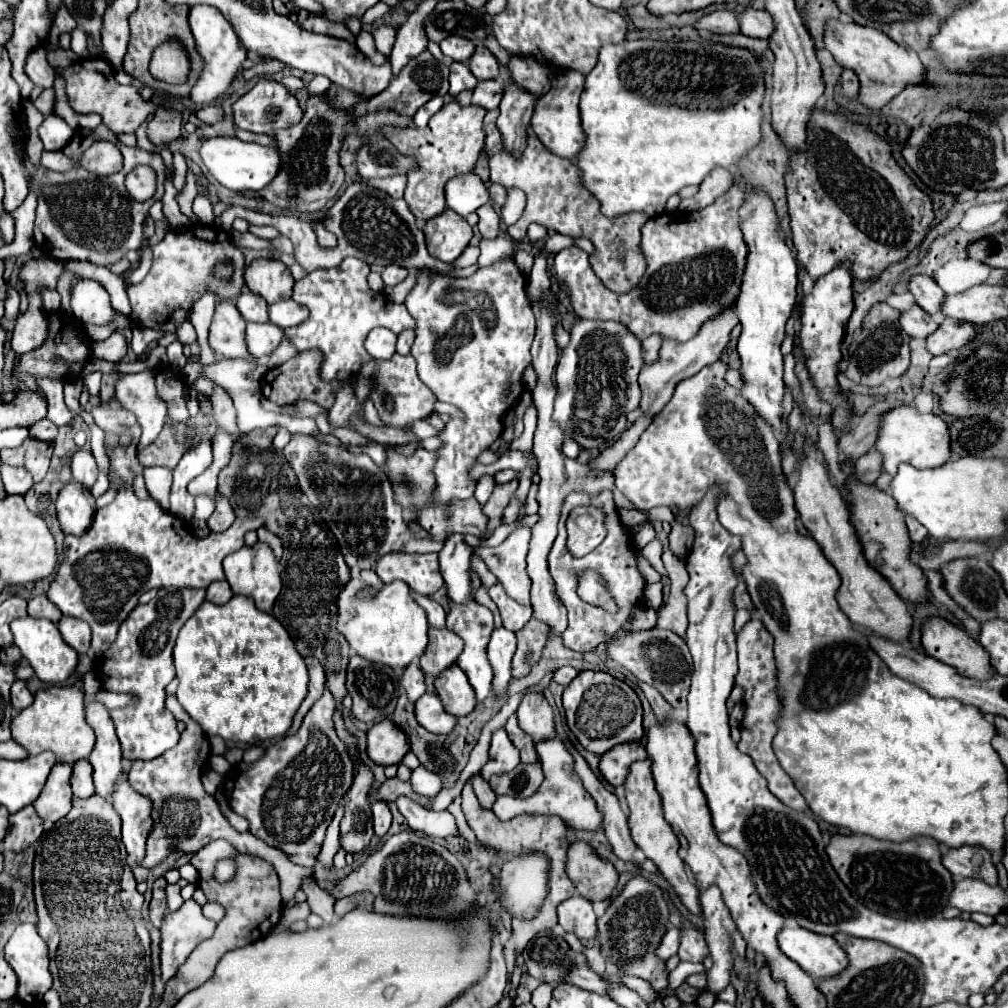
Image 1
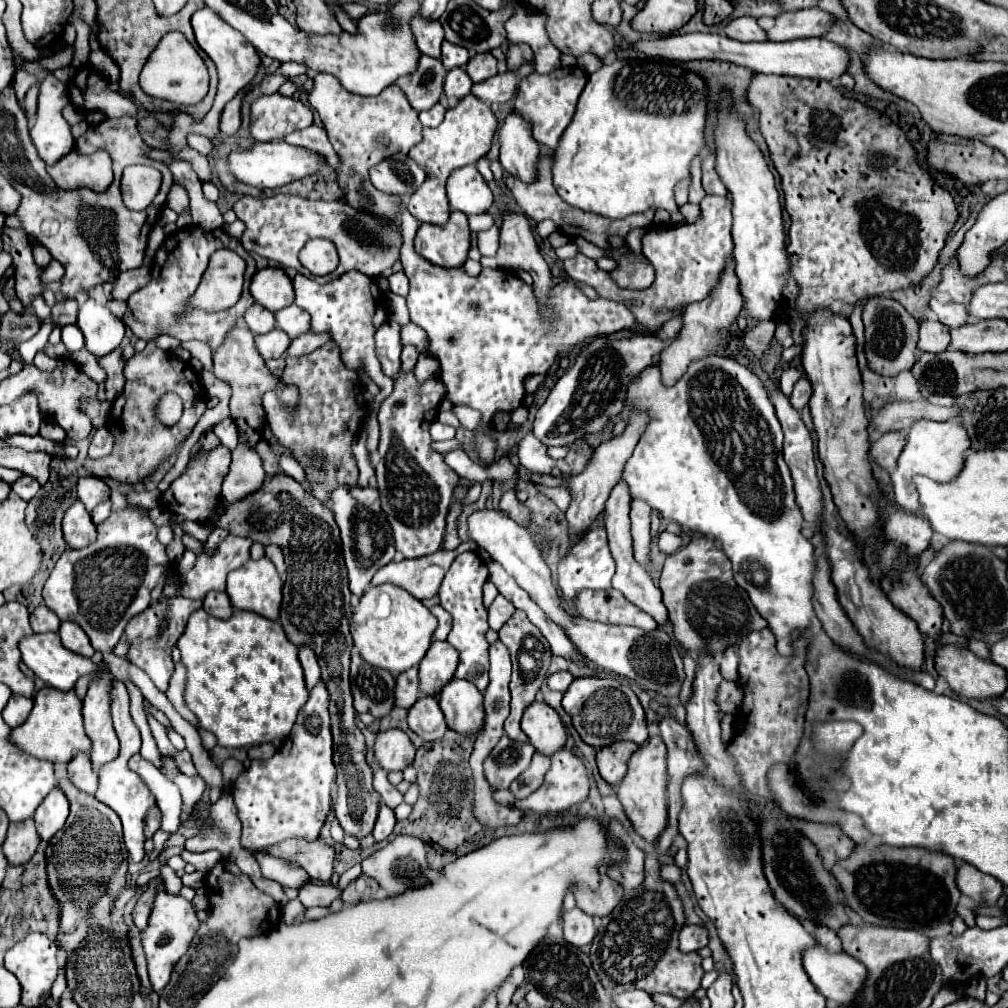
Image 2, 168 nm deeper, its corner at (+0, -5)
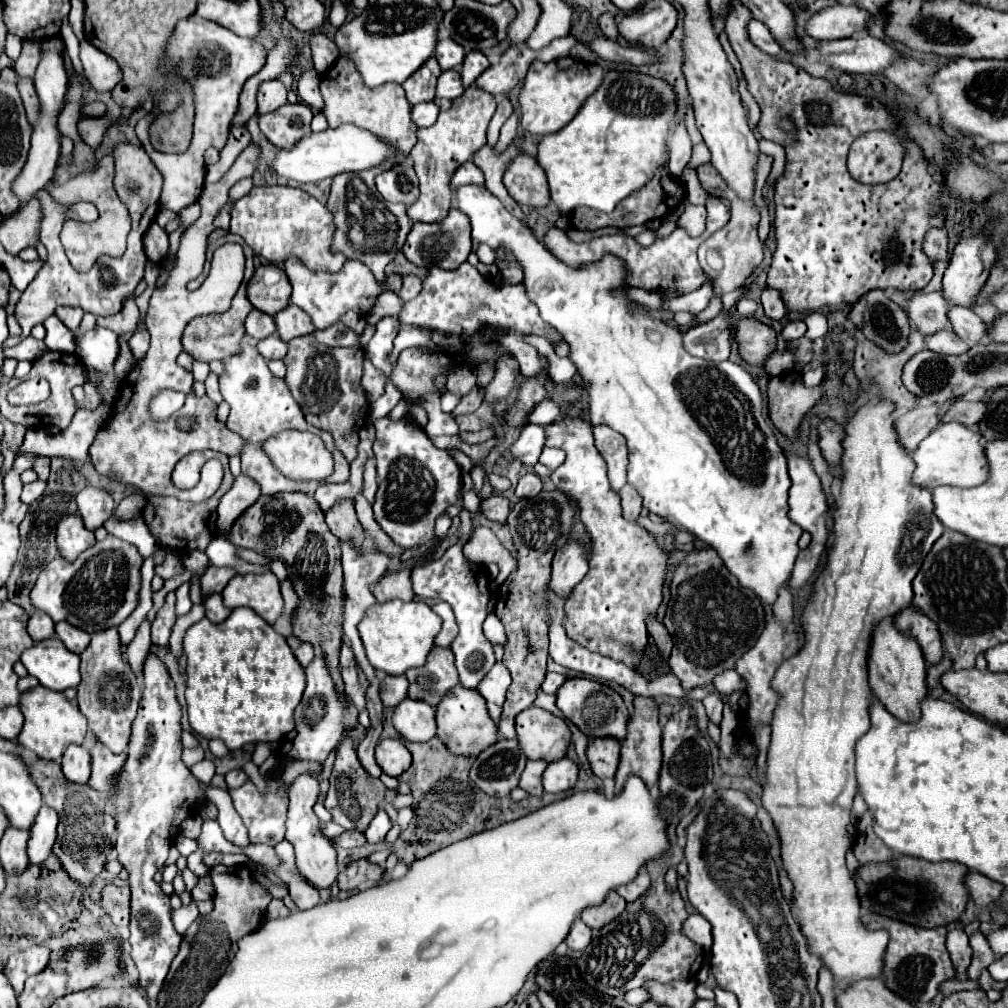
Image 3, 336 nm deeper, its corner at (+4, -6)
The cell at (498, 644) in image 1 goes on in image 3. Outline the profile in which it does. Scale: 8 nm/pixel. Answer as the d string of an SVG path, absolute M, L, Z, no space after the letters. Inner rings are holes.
M496 661L494 667L488 671L488 675L478 685L478 693L486 699L488 713L494 723L500 721L508 685L510 685L510 671L506 671L506 665L502 661Z

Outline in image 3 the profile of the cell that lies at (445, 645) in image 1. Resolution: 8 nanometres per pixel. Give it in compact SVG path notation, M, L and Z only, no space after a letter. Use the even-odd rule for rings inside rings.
M434 647L424 665L406 671L410 681L408 697L430 703L432 707L458 685L458 673L454 667L454 653L448 647Z

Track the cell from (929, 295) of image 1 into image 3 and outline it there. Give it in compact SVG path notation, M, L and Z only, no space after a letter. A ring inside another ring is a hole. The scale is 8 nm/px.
M952 307L948 311L948 319L960 339L978 343L986 335L986 323L970 307Z

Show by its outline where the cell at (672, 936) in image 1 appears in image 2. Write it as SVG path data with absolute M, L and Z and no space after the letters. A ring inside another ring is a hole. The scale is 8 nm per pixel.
M688 924L680 932L680 950L682 952L694 952L708 946L708 930L706 926L694 926Z

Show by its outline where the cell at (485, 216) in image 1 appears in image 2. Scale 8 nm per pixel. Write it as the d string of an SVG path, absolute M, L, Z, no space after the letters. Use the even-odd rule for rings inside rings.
M498 226L478 234L478 250L482 256L496 256L498 250Z

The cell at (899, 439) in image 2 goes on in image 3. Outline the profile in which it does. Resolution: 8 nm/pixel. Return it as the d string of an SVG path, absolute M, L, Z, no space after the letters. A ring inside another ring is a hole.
M940 403L940 405L928 405L928 407L916 407L908 411L906 415L898 417L894 421L894 429L898 435L898 443L906 451L914 451L918 443L934 429L938 427L938 417L948 409L950 403Z

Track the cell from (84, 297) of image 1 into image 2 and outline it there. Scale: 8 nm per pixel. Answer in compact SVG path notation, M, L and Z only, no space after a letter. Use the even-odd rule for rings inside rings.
M94 298L80 302L78 328L84 334L84 346L94 356L106 356L116 350L124 338L124 322L114 318L106 306L98 304Z

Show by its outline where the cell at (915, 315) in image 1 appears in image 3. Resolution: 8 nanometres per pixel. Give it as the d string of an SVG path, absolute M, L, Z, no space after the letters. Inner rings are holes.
M938 331L926 337L926 345L930 351L944 353L944 355L960 355L968 351L968 345L954 331Z

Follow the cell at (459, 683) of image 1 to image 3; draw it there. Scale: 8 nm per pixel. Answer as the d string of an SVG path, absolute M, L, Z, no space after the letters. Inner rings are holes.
M462 685L452 687L436 707L436 723L438 723L436 735L456 755L476 757L486 747L490 747L490 743L496 743L496 731L498 729L494 725L494 721L490 719L488 711L486 711L486 701L482 699L482 695L476 689L470 691L470 689L462 687Z

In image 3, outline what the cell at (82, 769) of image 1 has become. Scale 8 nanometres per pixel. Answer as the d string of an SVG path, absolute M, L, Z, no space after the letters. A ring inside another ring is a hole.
M70 745L62 757L62 771L66 779L86 785L90 779L90 753L82 745Z

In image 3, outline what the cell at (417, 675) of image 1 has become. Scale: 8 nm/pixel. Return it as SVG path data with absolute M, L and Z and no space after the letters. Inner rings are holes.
M398 675L398 677L386 677L380 685L380 697L384 707L396 707L402 699L406 699L408 695L408 679L406 675Z

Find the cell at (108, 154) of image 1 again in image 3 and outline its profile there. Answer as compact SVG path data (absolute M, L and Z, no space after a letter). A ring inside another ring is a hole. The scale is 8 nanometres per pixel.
M104 155L100 161L96 161L92 171L78 173L76 177L68 179L64 185L58 185L54 181L50 181L46 185L46 191L54 197L54 201L58 201L62 205L72 205L78 201L90 201L96 205L96 209L100 213L100 219L94 223L66 221L62 227L60 239L62 239L66 255L68 255L68 259L76 271L88 271L96 263L96 259L104 253L118 257L126 251L126 235L130 231L130 217L128 217L126 205L120 203L120 199L112 187L112 179L114 179L114 159L110 155Z

